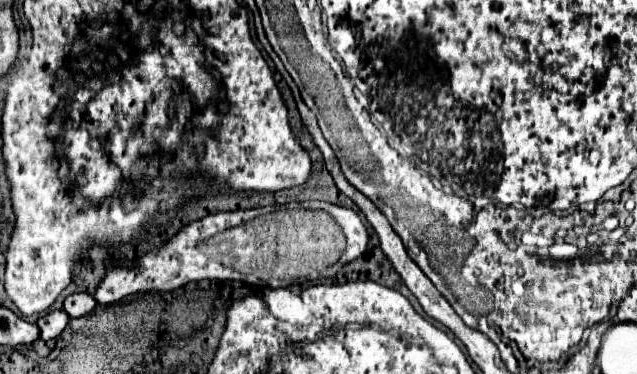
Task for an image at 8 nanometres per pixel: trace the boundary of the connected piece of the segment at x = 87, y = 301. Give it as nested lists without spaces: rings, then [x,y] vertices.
[[[83,292],[83,294],[71,294],[71,296],[67,296],[63,306],[65,306],[65,312],[71,318],[79,318],[79,316],[89,314],[97,306],[97,302],[95,302],[95,298],[91,294]]]

